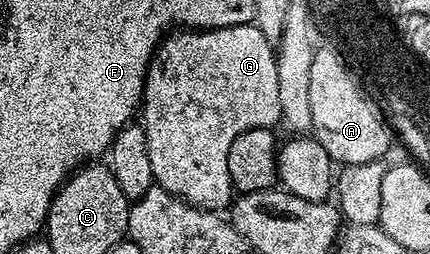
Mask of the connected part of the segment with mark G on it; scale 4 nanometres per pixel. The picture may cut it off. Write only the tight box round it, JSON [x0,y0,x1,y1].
[141,23,281,213]

